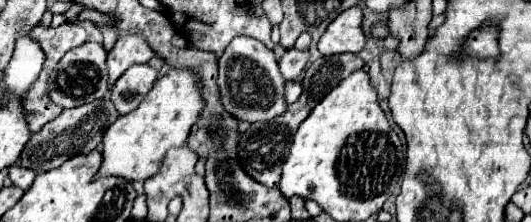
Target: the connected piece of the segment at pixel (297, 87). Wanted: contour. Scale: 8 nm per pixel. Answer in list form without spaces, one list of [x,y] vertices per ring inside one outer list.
[[[291,81],[291,83],[285,85],[285,99],[287,99],[289,105],[295,103],[295,101],[299,99],[301,93],[303,93],[303,85],[301,85],[301,81]]]

